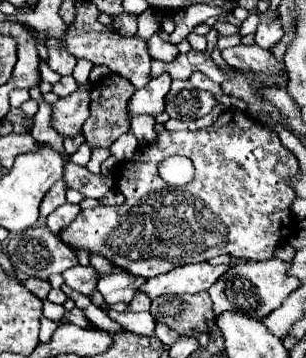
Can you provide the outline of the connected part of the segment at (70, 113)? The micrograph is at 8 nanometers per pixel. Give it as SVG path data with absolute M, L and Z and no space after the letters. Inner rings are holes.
M91 81L87 85L81 85L71 95L59 99L53 105L53 127L63 137L73 137L81 133L81 125L89 117L89 103L91 103Z

